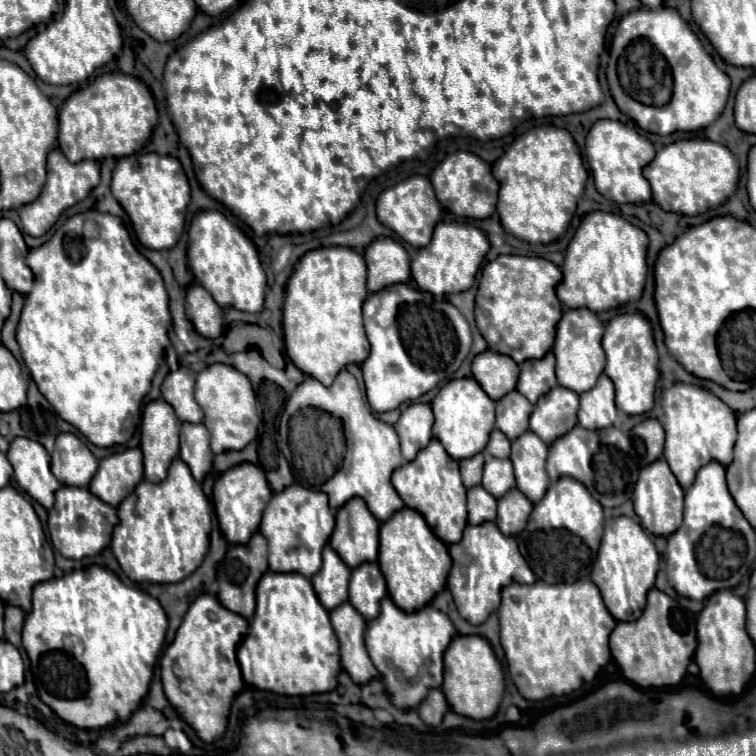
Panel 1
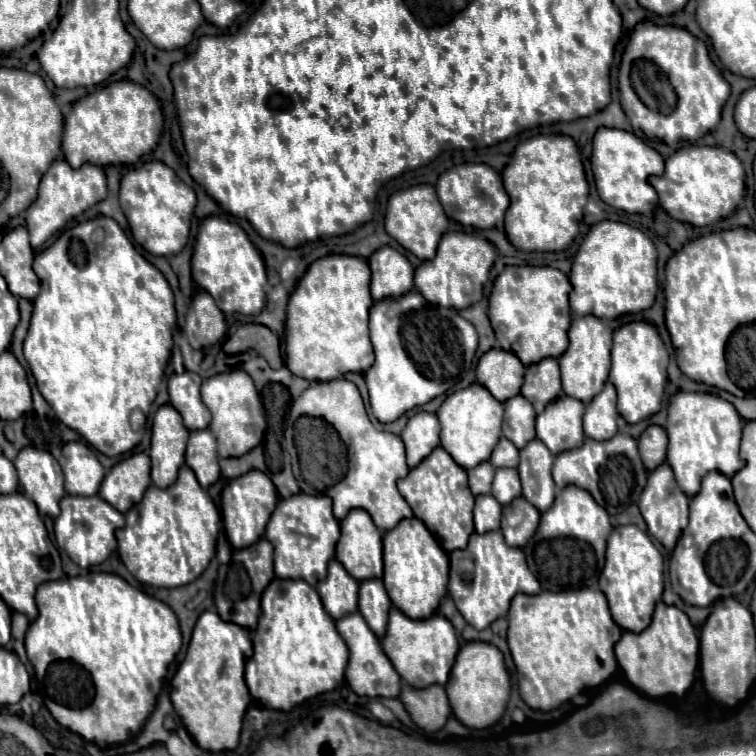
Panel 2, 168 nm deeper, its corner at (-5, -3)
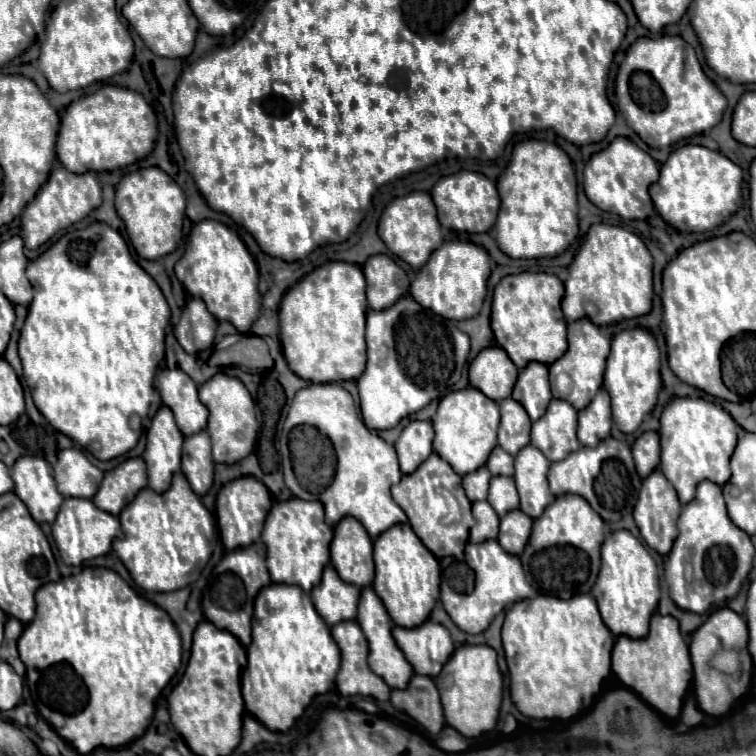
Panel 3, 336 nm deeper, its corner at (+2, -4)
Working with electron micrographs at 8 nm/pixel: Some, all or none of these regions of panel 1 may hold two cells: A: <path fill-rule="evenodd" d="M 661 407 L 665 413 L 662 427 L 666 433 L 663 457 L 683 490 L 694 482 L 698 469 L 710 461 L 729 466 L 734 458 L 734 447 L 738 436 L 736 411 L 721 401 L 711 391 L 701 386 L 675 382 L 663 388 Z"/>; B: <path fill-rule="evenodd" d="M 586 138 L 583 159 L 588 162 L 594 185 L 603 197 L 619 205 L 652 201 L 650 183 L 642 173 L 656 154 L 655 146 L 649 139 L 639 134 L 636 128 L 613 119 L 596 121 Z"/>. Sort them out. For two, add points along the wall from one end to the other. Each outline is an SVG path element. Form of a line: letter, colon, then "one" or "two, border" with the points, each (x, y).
A: one
B: one

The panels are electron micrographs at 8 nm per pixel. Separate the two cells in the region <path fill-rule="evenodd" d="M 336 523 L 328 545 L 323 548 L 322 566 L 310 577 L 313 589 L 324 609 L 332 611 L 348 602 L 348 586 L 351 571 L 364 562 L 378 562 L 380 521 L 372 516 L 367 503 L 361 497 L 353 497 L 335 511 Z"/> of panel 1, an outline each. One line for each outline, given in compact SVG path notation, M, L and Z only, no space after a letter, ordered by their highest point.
M353 497L335 511L336 523L328 545L337 552L350 569L364 562L378 562L380 521L372 516L367 503L361 497Z
M329 545L323 548L322 566L310 577L313 589L324 609L332 611L338 605L348 602L348 586L351 571L346 562Z

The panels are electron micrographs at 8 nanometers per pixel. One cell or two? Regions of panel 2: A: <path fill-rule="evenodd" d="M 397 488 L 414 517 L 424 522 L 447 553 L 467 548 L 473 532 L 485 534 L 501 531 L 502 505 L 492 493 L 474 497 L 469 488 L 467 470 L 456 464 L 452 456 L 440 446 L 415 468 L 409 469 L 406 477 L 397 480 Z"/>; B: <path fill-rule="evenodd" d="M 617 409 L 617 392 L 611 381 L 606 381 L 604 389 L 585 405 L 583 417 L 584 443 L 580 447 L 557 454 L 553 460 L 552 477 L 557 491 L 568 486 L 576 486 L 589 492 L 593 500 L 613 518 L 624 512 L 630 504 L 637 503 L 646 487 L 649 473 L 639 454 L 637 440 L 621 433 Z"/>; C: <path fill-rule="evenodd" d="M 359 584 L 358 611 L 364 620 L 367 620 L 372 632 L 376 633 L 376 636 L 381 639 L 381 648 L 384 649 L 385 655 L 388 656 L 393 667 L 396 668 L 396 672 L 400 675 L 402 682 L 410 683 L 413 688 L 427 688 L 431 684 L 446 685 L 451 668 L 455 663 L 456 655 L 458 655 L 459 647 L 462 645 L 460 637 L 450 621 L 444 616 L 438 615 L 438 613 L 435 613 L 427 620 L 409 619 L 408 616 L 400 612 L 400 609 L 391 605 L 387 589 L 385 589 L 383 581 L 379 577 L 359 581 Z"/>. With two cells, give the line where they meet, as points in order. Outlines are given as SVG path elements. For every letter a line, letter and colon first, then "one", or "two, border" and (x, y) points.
A: two, border (475, 497), (472, 509), (475, 531)
B: two, border (619, 432), (609, 439), (599, 440), (585, 437)
C: two, border (392, 606), (388, 612), (384, 635), (380, 638)

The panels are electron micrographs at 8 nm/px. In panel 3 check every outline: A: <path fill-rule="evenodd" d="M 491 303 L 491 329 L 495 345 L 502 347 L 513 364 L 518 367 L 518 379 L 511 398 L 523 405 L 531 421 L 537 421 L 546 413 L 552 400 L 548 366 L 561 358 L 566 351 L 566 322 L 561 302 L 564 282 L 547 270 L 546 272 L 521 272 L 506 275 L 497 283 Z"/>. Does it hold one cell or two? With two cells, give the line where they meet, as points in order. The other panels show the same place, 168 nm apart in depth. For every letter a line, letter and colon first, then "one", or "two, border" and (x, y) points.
A: two, border (548, 365), (532, 360), (519, 371)

